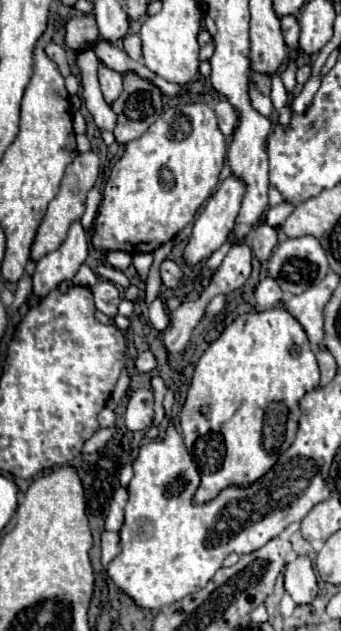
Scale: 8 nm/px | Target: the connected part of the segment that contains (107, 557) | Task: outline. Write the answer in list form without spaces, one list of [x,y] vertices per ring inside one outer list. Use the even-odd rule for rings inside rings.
[[[103,531],[101,535],[101,547],[103,547],[103,557],[101,557],[101,563],[103,567],[109,565],[109,561],[121,551],[119,547],[119,533],[111,533],[111,531]]]

